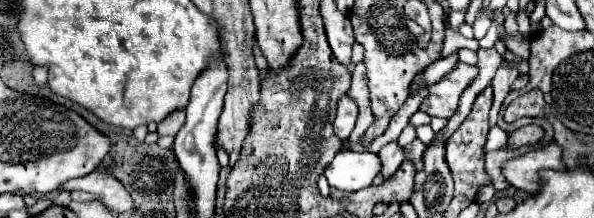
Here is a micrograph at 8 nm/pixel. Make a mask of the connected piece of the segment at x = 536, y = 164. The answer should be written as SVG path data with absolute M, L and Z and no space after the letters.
M548 144L544 148L536 148L532 152L526 152L524 156L518 156L514 160L508 160L504 164L504 176L506 180L528 194L540 192L540 170L566 170L562 162L562 148L558 144Z

